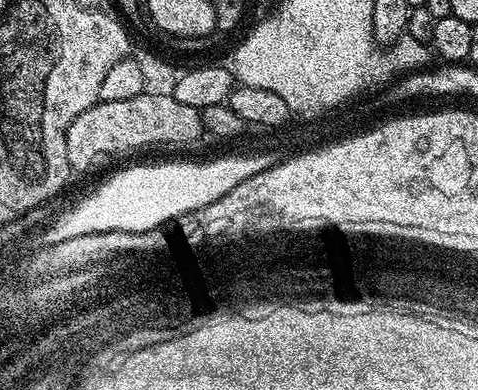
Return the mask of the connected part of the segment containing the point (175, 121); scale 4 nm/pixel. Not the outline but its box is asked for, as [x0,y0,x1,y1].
[67,91,203,174]

